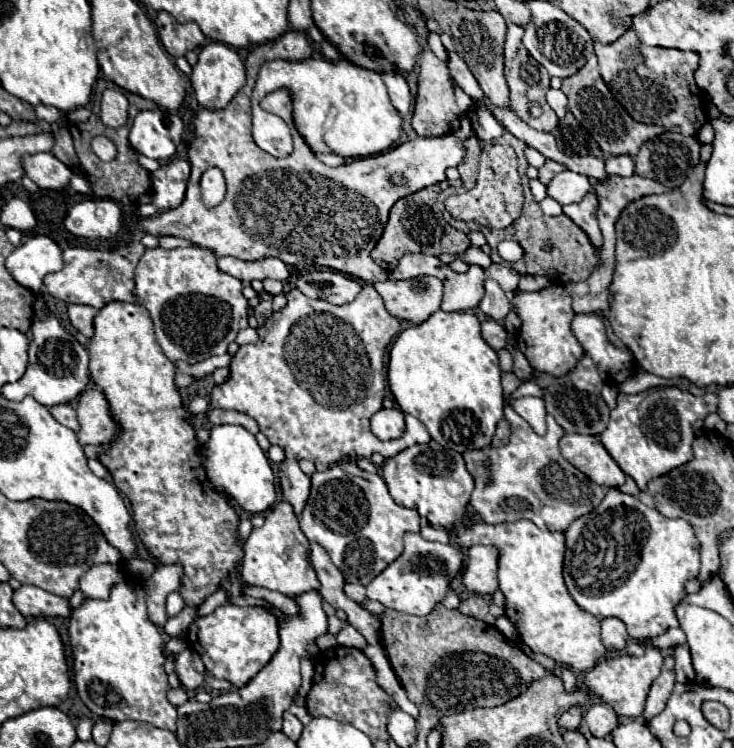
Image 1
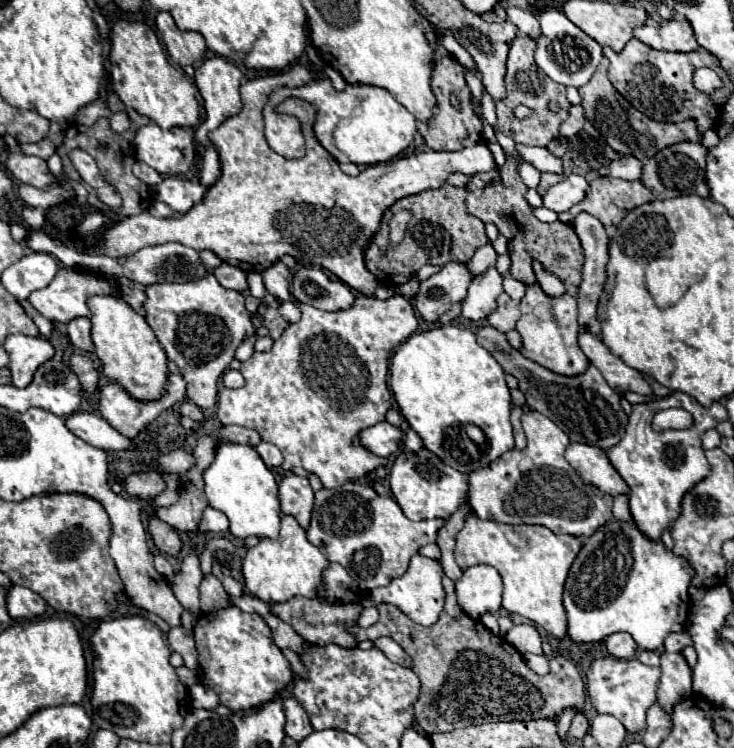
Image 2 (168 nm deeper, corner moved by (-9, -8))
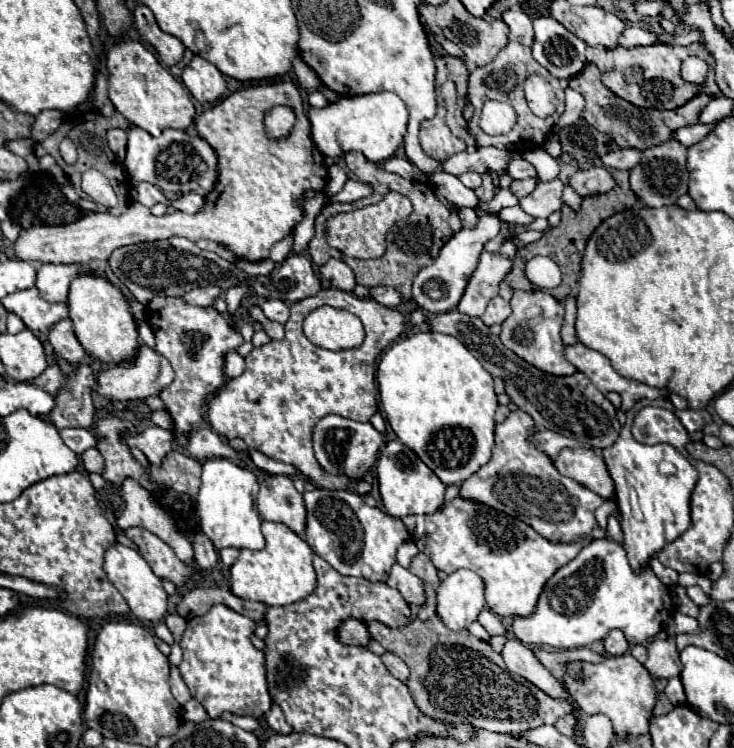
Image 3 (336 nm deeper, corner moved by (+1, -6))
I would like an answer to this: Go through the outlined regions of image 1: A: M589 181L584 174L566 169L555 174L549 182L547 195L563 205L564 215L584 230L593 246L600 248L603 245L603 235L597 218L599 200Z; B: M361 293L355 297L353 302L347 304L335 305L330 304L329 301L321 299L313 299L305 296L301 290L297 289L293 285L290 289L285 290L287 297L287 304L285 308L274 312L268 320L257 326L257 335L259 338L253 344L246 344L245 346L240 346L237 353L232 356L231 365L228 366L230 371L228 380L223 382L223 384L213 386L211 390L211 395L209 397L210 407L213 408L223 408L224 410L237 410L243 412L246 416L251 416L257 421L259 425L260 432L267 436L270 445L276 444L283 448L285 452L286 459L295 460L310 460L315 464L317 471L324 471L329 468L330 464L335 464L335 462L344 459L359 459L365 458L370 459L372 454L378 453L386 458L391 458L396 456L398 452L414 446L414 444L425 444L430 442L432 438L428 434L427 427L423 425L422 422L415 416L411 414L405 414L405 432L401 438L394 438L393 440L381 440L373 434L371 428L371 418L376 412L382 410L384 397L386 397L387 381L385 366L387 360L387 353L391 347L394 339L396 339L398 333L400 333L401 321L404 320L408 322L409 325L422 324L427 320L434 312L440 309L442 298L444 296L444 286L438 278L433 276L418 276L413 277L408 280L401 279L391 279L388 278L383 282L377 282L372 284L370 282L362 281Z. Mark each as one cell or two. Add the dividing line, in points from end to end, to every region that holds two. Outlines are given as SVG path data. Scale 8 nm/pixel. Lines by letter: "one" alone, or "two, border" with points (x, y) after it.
A: two, border (592, 191), (579, 201), (567, 203), (563, 206)
B: two, border (374, 285), (373, 287), (382, 299), (384, 307), (400, 321)

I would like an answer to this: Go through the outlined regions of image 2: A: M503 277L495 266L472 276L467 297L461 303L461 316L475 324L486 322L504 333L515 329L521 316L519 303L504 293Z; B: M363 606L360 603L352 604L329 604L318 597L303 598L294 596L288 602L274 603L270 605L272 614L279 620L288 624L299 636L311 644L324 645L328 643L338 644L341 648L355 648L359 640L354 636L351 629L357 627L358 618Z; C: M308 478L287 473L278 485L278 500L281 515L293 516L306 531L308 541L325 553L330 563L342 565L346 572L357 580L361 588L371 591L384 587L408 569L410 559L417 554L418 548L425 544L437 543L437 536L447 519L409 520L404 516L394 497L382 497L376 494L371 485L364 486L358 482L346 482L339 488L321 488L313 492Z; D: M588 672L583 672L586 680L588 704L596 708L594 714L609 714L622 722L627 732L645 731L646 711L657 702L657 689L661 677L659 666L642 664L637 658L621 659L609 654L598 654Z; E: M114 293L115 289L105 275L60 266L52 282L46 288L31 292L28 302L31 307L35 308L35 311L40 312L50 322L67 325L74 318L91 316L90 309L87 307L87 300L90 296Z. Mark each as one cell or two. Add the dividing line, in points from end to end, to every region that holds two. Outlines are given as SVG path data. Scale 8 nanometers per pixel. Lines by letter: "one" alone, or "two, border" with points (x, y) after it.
A: two, border (503, 293), (496, 299), (496, 306), (486, 317), (486, 321)
B: one
C: two, border (315, 493), (312, 511), (307, 529)
D: one
E: one

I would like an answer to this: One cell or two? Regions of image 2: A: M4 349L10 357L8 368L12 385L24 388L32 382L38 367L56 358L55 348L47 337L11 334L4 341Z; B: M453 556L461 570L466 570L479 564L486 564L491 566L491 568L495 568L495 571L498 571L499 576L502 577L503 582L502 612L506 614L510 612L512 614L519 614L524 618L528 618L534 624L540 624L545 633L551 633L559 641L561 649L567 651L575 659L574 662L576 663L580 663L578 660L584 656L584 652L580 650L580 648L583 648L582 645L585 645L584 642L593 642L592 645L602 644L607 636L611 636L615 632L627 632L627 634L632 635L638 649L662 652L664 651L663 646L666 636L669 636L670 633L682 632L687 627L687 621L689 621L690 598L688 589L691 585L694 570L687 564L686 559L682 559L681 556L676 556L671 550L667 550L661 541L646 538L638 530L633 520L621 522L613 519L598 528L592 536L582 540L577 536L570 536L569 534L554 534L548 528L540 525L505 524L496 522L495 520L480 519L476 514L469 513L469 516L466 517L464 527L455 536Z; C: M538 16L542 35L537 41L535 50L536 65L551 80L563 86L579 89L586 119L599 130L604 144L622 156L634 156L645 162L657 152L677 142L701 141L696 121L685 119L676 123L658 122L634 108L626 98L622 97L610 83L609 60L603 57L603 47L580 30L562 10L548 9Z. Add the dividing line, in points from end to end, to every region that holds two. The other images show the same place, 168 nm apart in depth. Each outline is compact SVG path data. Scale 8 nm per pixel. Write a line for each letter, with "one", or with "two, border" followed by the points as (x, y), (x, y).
A: one
B: two, border (582, 540), (582, 545), (565, 577), (561, 595), (566, 634), (574, 642), (582, 644)
C: two, border (603, 57), (589, 79), (578, 88)

